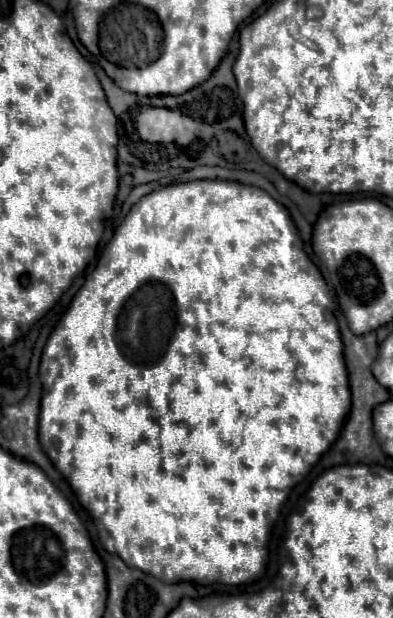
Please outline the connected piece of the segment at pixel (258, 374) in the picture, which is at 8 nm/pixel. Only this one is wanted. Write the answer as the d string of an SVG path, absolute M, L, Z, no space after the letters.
M219 179L177 182L159 187L131 207L123 223L115 229L115 239L111 239L101 253L95 271L87 277L79 293L73 297L67 313L49 335L41 355L41 369L47 371L39 377L43 383L39 443L53 465L63 473L63 477L67 477L79 503L91 513L108 552L117 553L129 567L151 573L163 583L193 581L203 585L241 585L259 577L267 555L267 535L283 501L292 487L306 477L309 469L331 447L350 413L349 378L339 327L329 311L332 307L327 283L315 263L311 269L311 259L305 255L299 233L287 211L259 187Z

